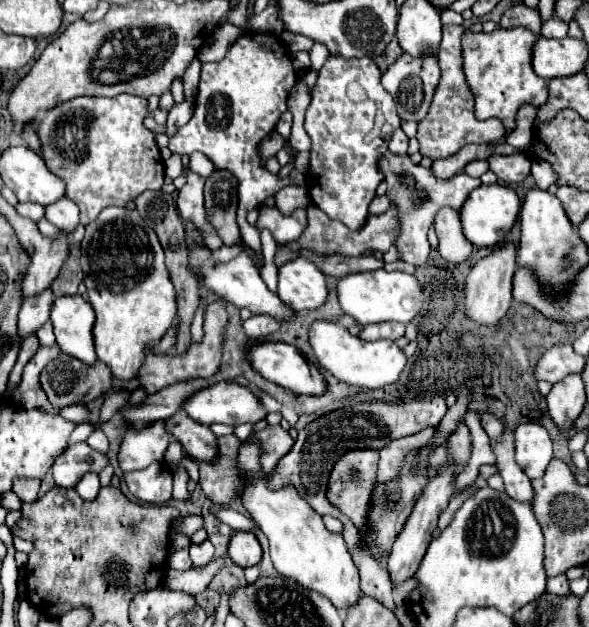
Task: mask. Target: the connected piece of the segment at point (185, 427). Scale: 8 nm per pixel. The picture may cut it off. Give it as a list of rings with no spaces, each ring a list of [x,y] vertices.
[[[178,410],[174,416],[170,416],[166,420],[166,428],[168,434],[182,444],[186,454],[206,462],[216,460],[216,436],[210,432],[208,426],[192,422],[192,418],[188,418],[184,410]]]

